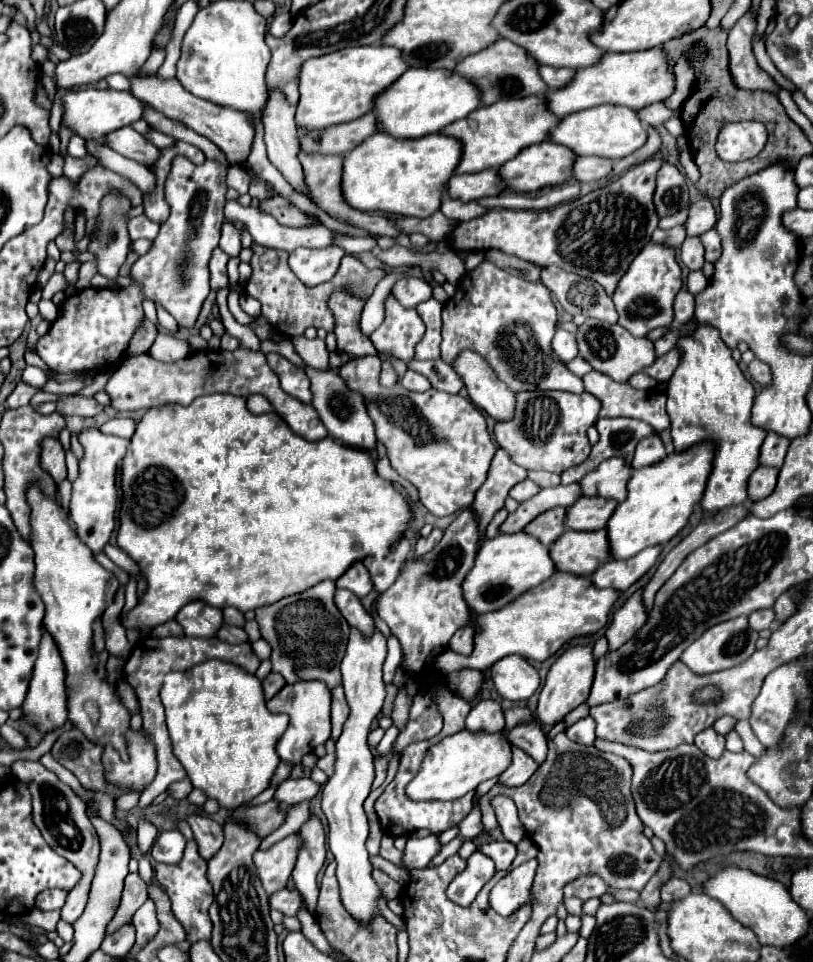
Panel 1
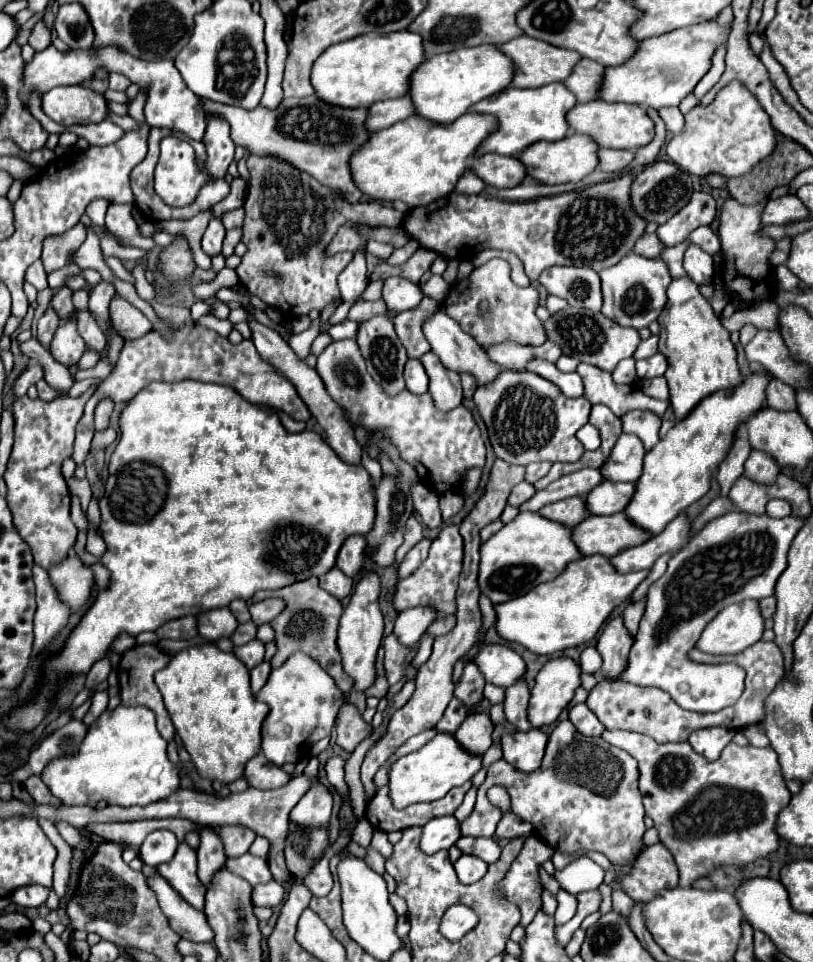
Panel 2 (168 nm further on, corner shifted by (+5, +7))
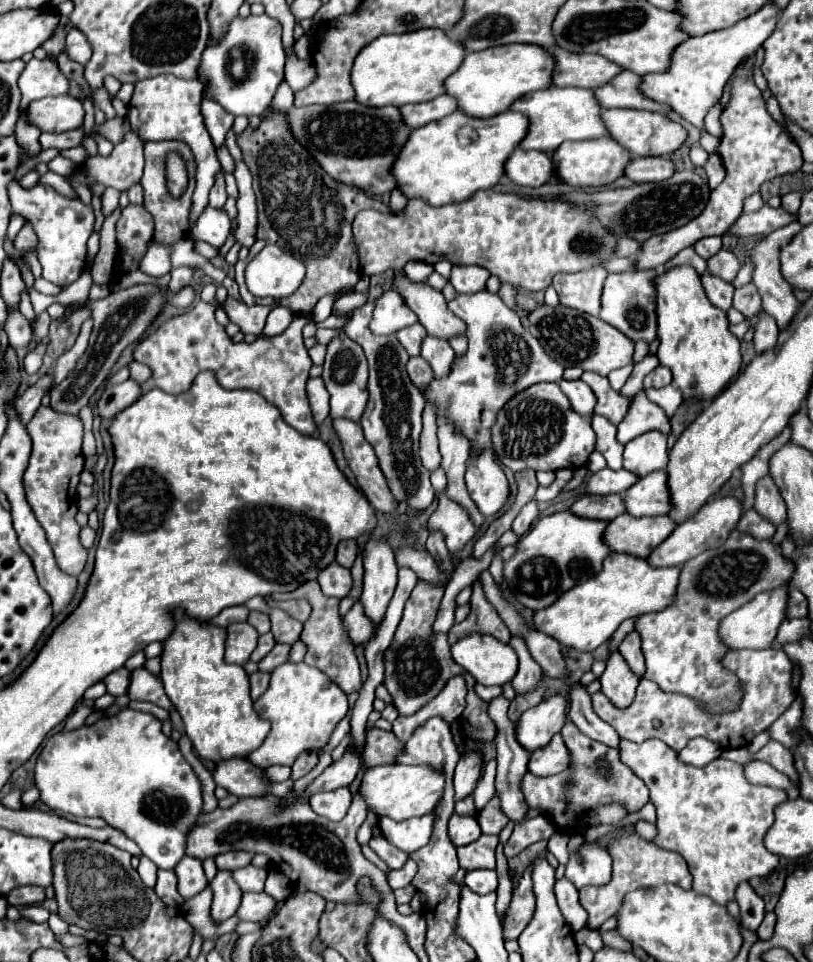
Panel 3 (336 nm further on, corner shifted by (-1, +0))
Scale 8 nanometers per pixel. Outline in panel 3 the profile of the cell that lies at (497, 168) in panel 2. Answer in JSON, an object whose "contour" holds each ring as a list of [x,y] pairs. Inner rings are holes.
{"contour":[[[517,148],[505,164],[505,174],[519,186],[541,186],[553,176],[553,172],[551,156],[539,150]]]}

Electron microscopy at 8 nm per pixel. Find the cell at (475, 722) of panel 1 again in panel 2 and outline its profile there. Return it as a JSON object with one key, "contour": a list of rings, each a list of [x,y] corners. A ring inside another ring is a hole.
{"contour":[[[473,711],[467,715],[467,719],[461,723],[461,727],[457,729],[457,733],[453,737],[467,751],[483,755],[493,743],[491,731],[493,731],[493,723],[491,723],[489,715],[481,713],[481,711]]]}

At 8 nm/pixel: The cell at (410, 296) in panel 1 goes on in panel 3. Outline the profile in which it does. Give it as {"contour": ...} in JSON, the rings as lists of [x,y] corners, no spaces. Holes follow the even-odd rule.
{"contour":[[[395,290],[385,292],[375,302],[375,312],[373,312],[373,320],[371,320],[373,334],[379,334],[379,336],[393,334],[415,322],[417,322],[415,312],[409,310],[409,306],[403,302],[399,292],[395,292]]]}

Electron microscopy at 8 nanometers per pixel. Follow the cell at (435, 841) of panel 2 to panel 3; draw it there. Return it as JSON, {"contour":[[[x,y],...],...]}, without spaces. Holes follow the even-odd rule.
{"contour":[[[453,814],[449,820],[449,838],[455,846],[465,846],[471,844],[481,836],[481,828],[475,816],[459,816]]]}

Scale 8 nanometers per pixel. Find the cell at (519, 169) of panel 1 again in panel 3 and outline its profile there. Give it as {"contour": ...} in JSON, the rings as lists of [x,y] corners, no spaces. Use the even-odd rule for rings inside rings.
{"contour":[[[601,136],[595,140],[581,140],[581,142],[563,142],[553,152],[553,164],[557,176],[571,184],[571,186],[607,186],[615,182],[621,176],[621,170],[629,164],[629,150],[625,150],[621,144],[617,144],[611,136]]]}

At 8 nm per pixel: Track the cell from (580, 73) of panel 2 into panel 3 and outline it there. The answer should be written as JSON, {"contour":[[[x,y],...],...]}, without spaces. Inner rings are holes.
{"contour":[[[623,70],[609,86],[601,86],[595,90],[599,104],[603,109],[633,108],[639,110],[651,110],[651,112],[667,112],[669,106],[661,102],[653,102],[651,98],[645,98],[639,92],[641,76],[633,74],[629,70]]]}

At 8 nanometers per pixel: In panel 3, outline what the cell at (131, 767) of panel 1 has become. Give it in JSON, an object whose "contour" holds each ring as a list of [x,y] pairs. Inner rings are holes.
{"contour":[[[125,708],[115,716],[103,716],[93,726],[81,726],[71,732],[59,730],[47,738],[35,764],[35,786],[41,800],[51,810],[103,818],[109,826],[131,838],[157,868],[165,870],[171,870],[185,856],[187,834],[203,810],[201,782],[181,754],[177,742],[163,734],[161,722],[153,714],[131,708]]]}

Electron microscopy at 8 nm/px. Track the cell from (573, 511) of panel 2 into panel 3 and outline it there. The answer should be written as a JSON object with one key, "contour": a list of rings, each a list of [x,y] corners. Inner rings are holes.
{"contour":[[[609,494],[609,496],[583,496],[573,506],[571,512],[583,518],[595,518],[595,520],[613,520],[619,514],[625,512],[625,504],[621,502],[621,494]]]}

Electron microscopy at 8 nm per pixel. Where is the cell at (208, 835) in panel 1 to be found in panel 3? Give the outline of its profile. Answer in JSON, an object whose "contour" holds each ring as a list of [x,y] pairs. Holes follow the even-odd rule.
{"contour":[[[217,872],[215,880],[209,886],[213,888],[211,918],[213,918],[213,922],[219,924],[237,912],[243,892],[231,878],[231,872]]]}

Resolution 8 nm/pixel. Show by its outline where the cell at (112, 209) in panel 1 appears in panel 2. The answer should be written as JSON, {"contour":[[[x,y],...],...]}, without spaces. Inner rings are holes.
{"contour":[[[119,295],[111,299],[109,311],[111,311],[111,323],[123,339],[137,339],[153,329],[149,319]]]}

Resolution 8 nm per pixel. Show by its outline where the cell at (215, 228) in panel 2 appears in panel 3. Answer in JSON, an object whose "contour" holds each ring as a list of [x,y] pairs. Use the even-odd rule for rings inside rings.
{"contour":[[[205,206],[205,210],[201,212],[201,218],[197,218],[191,230],[191,238],[209,242],[211,246],[221,248],[229,236],[229,228],[231,228],[231,220],[225,210]]]}

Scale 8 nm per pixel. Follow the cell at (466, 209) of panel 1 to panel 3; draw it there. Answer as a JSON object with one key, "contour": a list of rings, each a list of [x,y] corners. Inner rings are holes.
{"contour":[[[557,88],[531,92],[525,98],[519,98],[511,110],[521,112],[529,118],[529,132],[521,142],[523,150],[541,150],[555,152],[565,140],[591,140],[607,134],[607,128],[601,120],[601,104],[595,98],[593,90],[585,88]]]}

